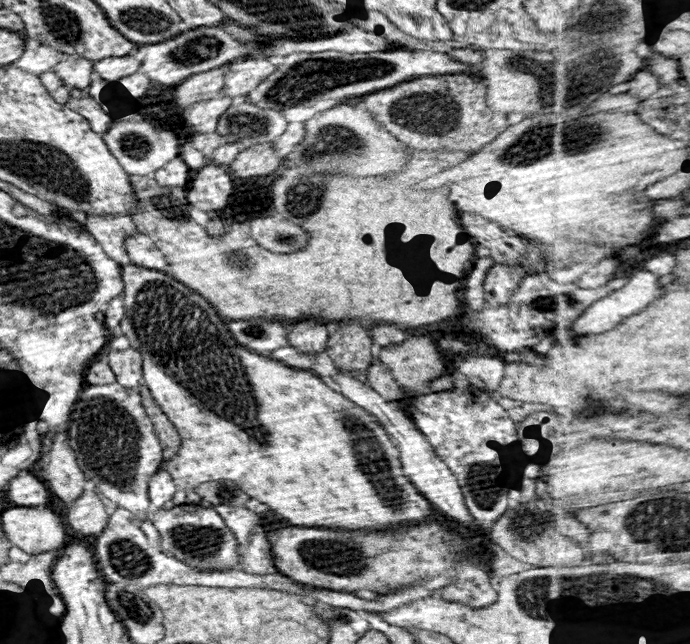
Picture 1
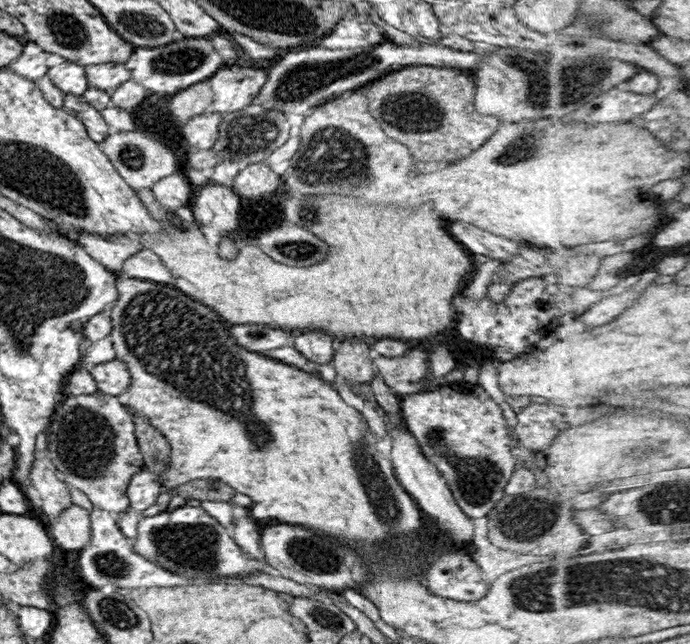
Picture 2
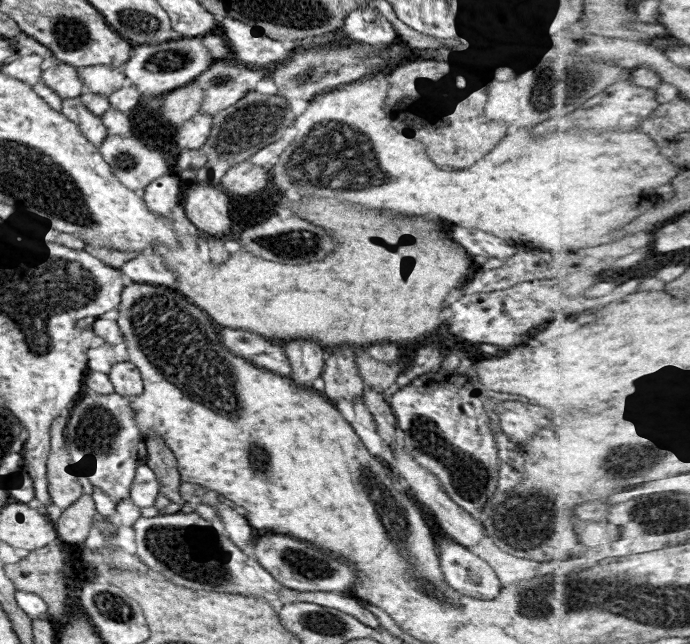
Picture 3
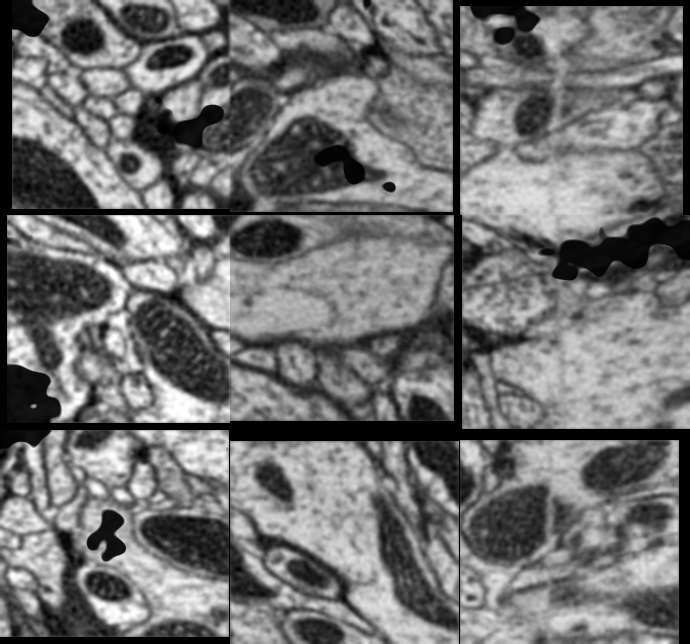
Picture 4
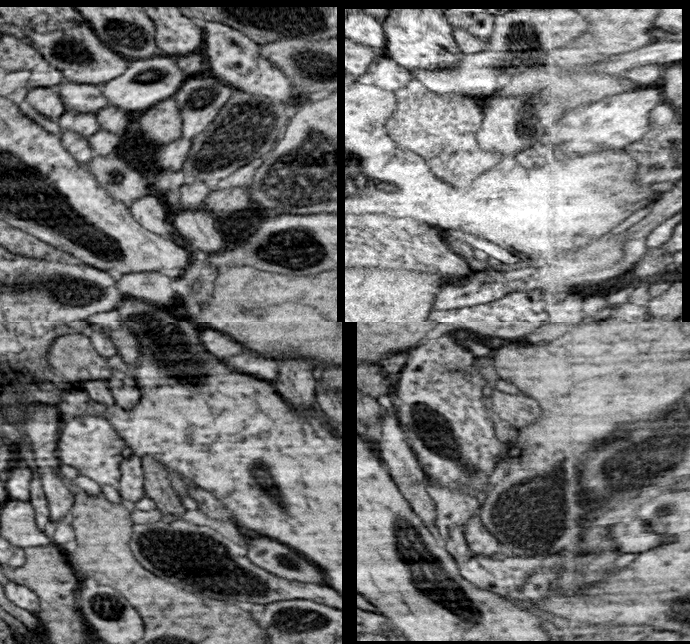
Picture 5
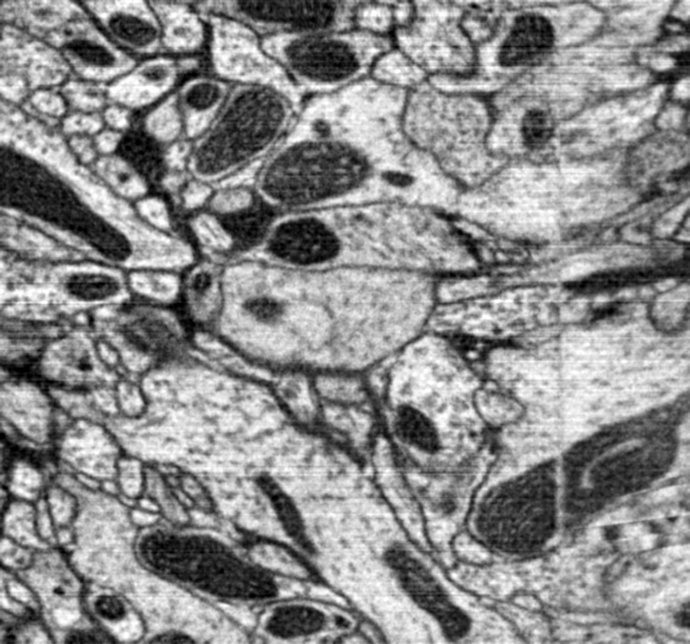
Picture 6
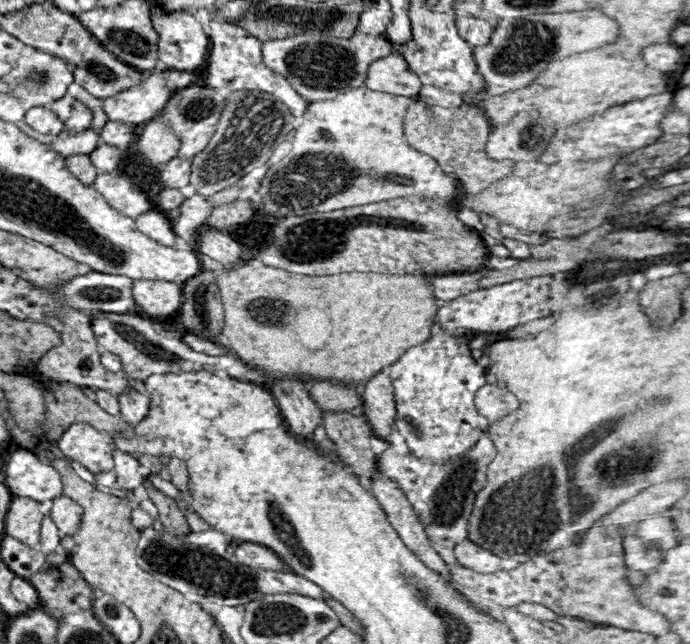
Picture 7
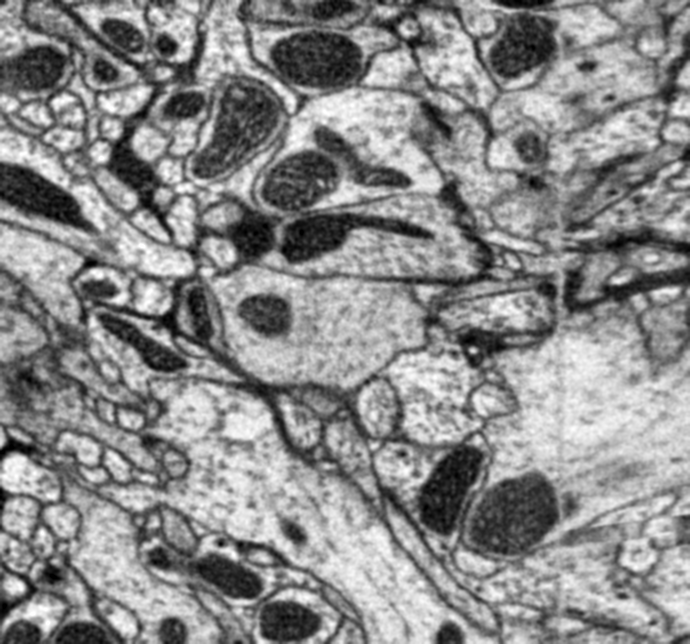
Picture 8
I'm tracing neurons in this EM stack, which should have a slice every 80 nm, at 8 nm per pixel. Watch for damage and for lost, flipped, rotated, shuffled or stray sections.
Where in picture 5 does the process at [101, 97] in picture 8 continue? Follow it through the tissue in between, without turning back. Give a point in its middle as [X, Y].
[146, 82]

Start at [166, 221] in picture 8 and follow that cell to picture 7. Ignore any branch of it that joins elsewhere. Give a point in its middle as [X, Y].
[193, 211]

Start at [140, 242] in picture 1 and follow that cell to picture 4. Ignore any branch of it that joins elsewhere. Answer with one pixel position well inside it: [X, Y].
[160, 279]

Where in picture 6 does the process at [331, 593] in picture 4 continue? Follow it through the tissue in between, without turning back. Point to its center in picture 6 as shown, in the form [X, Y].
[273, 558]

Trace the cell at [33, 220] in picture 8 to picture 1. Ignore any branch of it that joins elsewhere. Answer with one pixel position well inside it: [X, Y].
[5, 124]

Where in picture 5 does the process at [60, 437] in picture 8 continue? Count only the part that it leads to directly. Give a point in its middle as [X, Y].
[90, 444]

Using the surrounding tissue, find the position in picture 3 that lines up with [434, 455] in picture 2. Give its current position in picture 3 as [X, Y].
[429, 450]

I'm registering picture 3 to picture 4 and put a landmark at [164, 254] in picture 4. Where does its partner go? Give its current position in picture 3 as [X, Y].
[169, 254]

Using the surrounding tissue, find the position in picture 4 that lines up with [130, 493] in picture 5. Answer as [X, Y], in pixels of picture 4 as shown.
[135, 488]

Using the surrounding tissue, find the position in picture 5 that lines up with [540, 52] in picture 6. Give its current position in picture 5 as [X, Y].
[531, 60]

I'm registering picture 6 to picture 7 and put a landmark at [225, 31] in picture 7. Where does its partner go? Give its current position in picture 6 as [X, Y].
[219, 22]

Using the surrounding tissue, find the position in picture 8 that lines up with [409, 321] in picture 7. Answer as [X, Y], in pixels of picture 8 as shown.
[402, 321]

